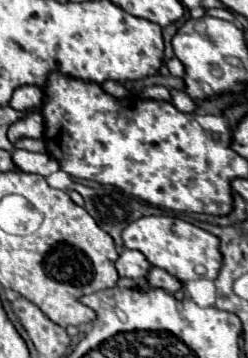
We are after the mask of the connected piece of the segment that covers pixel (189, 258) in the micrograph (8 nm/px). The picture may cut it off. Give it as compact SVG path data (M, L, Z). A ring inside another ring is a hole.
M143 216L125 228L121 238L123 238L125 248L141 250L145 254L145 258L149 258L151 266L163 268L165 272L173 274L181 282L195 280L197 274L193 272L193 268L199 264L205 266L205 270L207 270L205 278L215 280L219 274L219 268L221 268L219 240L213 234L209 234L185 220L179 220L175 216Z

